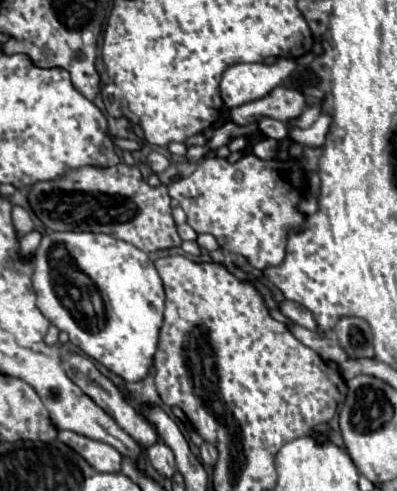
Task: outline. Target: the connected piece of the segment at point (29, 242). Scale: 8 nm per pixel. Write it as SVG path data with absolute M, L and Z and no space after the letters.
M30 232L30 234L26 234L22 240L20 240L20 254L26 258L26 260L30 260L32 256L34 256L34 252L36 252L36 246L40 244L40 234L38 232Z

